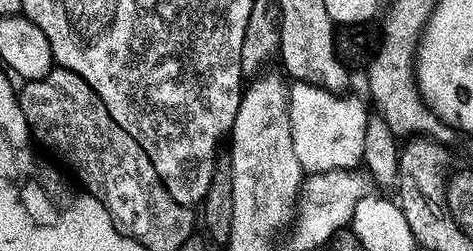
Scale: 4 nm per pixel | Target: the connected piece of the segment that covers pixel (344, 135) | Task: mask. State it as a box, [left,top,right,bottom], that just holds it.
[288,82,369,174]

